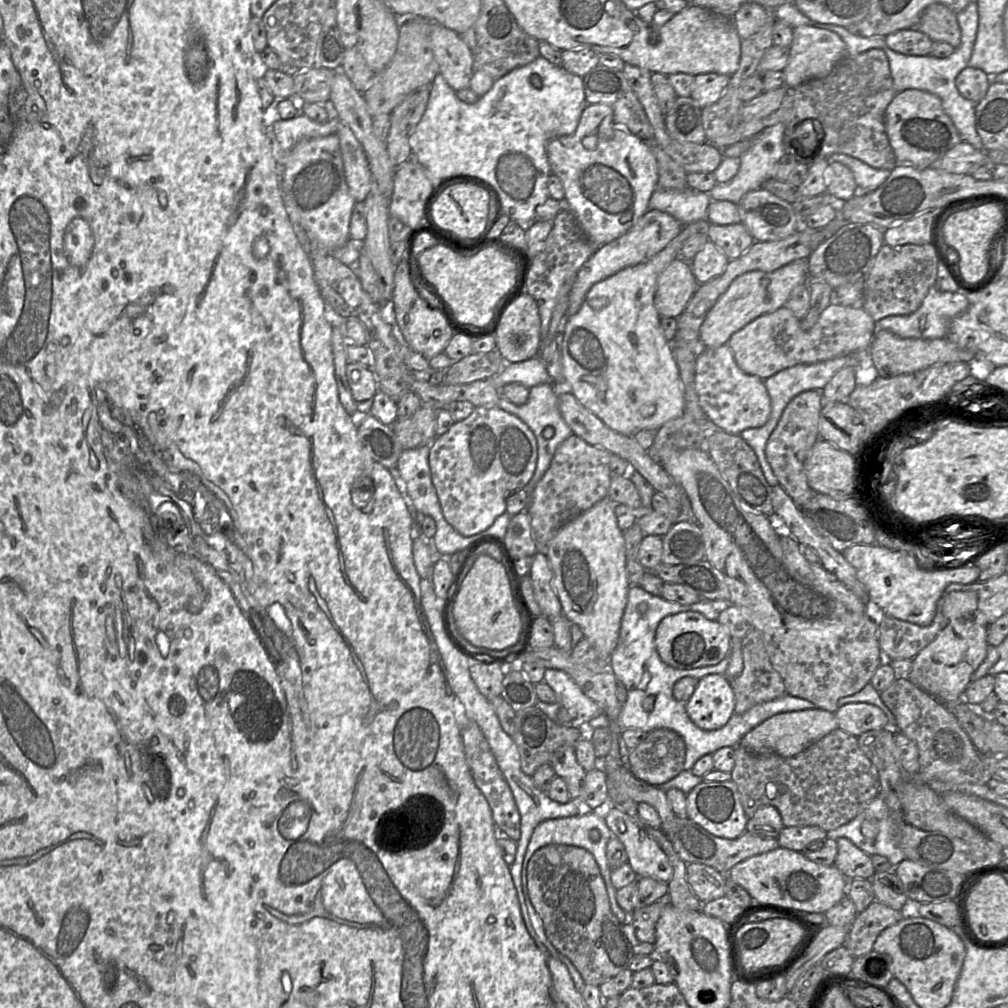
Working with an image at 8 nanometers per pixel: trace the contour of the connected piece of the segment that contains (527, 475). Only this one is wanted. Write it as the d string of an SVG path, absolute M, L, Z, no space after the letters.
M475 407L469 417L455 422L450 429L440 436L436 436L430 443L429 467L431 479L435 487L442 513L446 521L461 535L472 536L488 529L496 518L506 512L506 499L515 491L524 488L531 480L537 465L537 441L529 426L517 416L510 414L499 407Z

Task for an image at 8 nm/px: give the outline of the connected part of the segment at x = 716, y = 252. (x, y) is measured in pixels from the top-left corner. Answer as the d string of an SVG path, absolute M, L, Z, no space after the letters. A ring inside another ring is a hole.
M707 241L690 262L692 272L699 284L722 275L730 260L711 241Z

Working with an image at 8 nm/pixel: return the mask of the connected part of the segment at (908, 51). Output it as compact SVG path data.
M917 28L902 29L885 37L887 46L900 54L925 56L932 52L934 41Z

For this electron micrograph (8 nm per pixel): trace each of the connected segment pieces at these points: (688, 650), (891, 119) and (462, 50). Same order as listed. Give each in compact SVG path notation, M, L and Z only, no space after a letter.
M694 611L664 617L655 634L655 647L661 660L673 668L683 670L718 664L729 654L731 644L731 635L724 625Z
M923 90L897 92L885 111L884 125L897 163L917 169L931 167L948 150L962 142L951 118L943 110L941 99Z
M432 24L431 48L439 65L439 74L455 91L467 89L473 75L473 57L470 48L456 32Z

